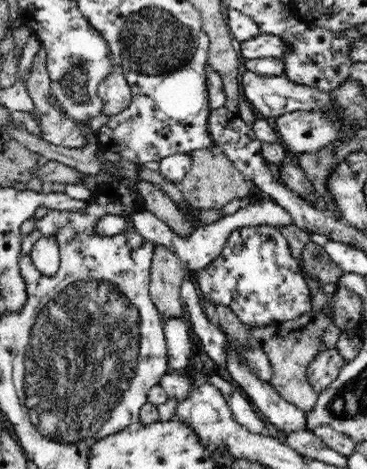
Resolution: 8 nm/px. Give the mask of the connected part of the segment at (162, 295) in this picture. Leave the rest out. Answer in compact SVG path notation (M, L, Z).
M154 245L150 270L149 294L163 322L169 317L181 317L183 301L181 283L189 276L173 249Z

